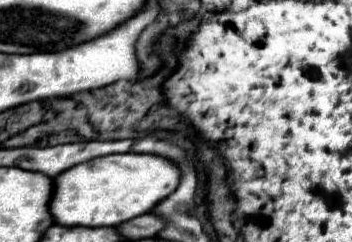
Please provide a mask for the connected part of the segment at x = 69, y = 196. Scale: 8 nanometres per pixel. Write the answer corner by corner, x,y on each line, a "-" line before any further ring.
110,154
82,162
54,178
50,216
64,226
118,226
150,212
160,200
176,190
180,170
162,156

